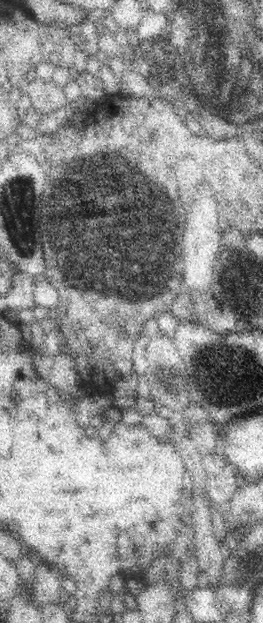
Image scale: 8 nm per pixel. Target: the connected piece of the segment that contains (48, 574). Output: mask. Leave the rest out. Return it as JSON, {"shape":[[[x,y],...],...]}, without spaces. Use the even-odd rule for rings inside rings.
{"shape":[[[39,561],[35,571],[37,577],[33,579],[33,589],[31,589],[31,596],[35,598],[37,606],[44,607],[58,602],[63,592],[62,583],[65,578],[59,571],[56,567]]]}

